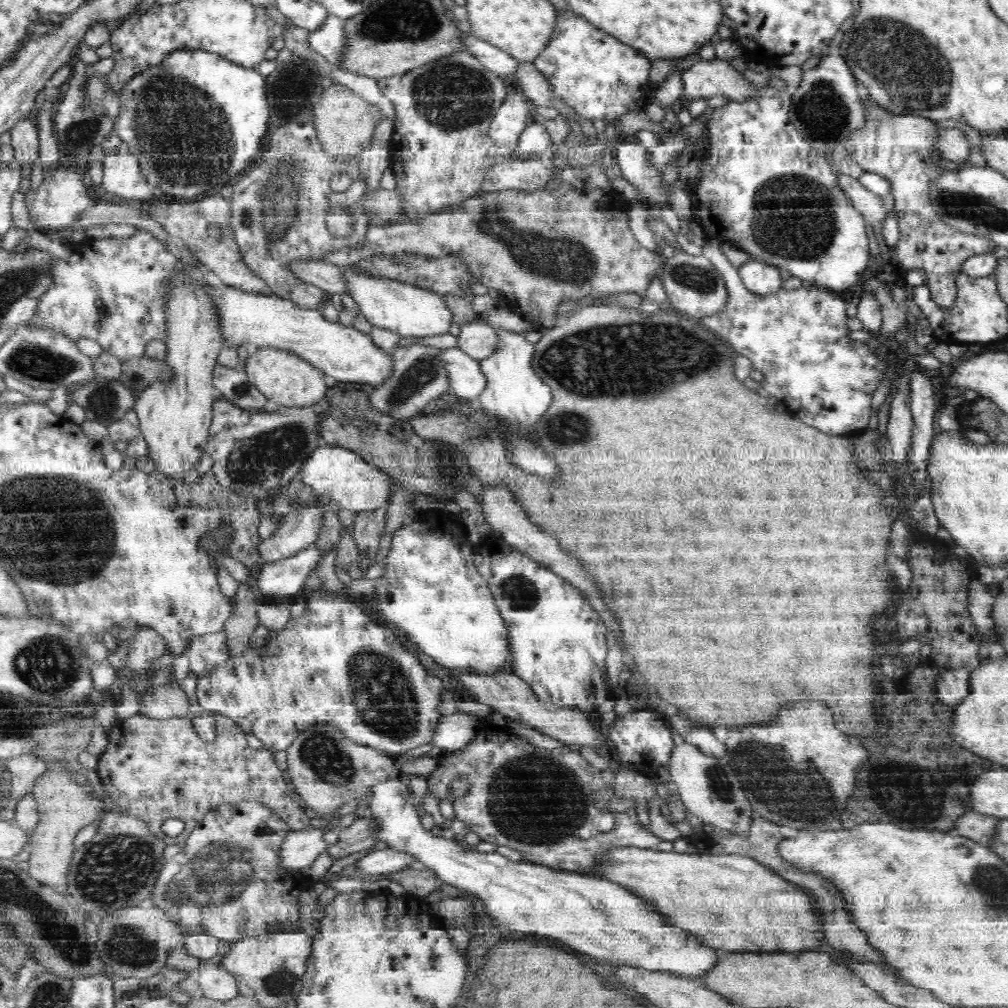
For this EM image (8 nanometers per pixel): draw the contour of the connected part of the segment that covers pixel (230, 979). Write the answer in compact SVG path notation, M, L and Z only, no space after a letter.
M219 964L199 965L199 989L204 997L230 1000L239 995L236 979Z

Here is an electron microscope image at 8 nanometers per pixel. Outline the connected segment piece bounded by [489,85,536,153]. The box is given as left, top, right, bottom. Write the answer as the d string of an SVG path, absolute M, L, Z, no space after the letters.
M512 85L508 94L505 103L496 111L489 127L490 139L505 153L510 153L518 146L522 132L532 120L529 112L536 109L536 105L527 101Z

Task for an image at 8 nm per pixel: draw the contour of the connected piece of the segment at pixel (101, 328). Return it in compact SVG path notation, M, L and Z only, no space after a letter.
M137 229L134 235L130 237L110 237L110 238L104 238L104 239L87 239L84 238L83 240L80 240L77 243L71 244L71 254L68 260L64 259L56 259L54 260L54 268L52 268L52 273L54 273L54 279L56 279L56 282L54 282L53 286L49 288L48 291L45 292L45 294L42 296L40 302L37 304L37 310L34 311L34 314L31 318L31 326L37 326L37 328L51 328L53 332L57 332L57 334L65 334L68 338L71 338L71 340L74 341L74 343L77 342L77 340L80 340L80 338L90 338L90 340L96 340L96 342L100 345L100 348L102 349L102 352L106 354L112 354L112 356L116 356L118 360L121 362L126 362L126 360L132 360L132 358L142 358L142 356L145 356L146 348L148 347L148 344L150 342L153 342L152 340L162 340L163 338L163 304L164 304L164 286L165 286L165 277L166 274L169 273L169 270L171 269L171 266L175 264L175 254L171 253L166 247L165 244L162 243L161 240L154 237L154 234L150 231L146 230L140 230Z

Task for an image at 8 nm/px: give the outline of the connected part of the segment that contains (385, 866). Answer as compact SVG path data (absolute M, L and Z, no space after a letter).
M391 848L372 851L363 858L357 860L357 863L351 869L355 869L354 876L382 875L386 873L398 872L406 868L415 860L413 856L405 852L398 852Z

